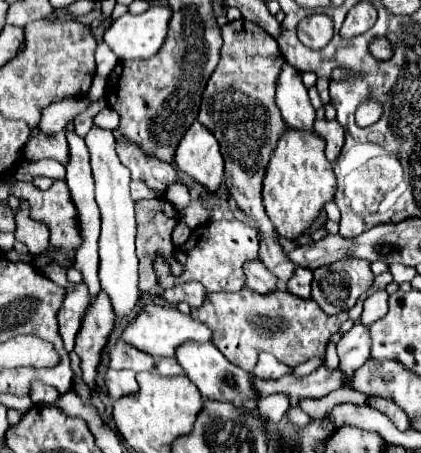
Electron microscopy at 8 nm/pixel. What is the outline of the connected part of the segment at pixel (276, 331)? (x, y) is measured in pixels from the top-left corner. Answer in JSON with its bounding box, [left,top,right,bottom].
[191,287,364,373]

